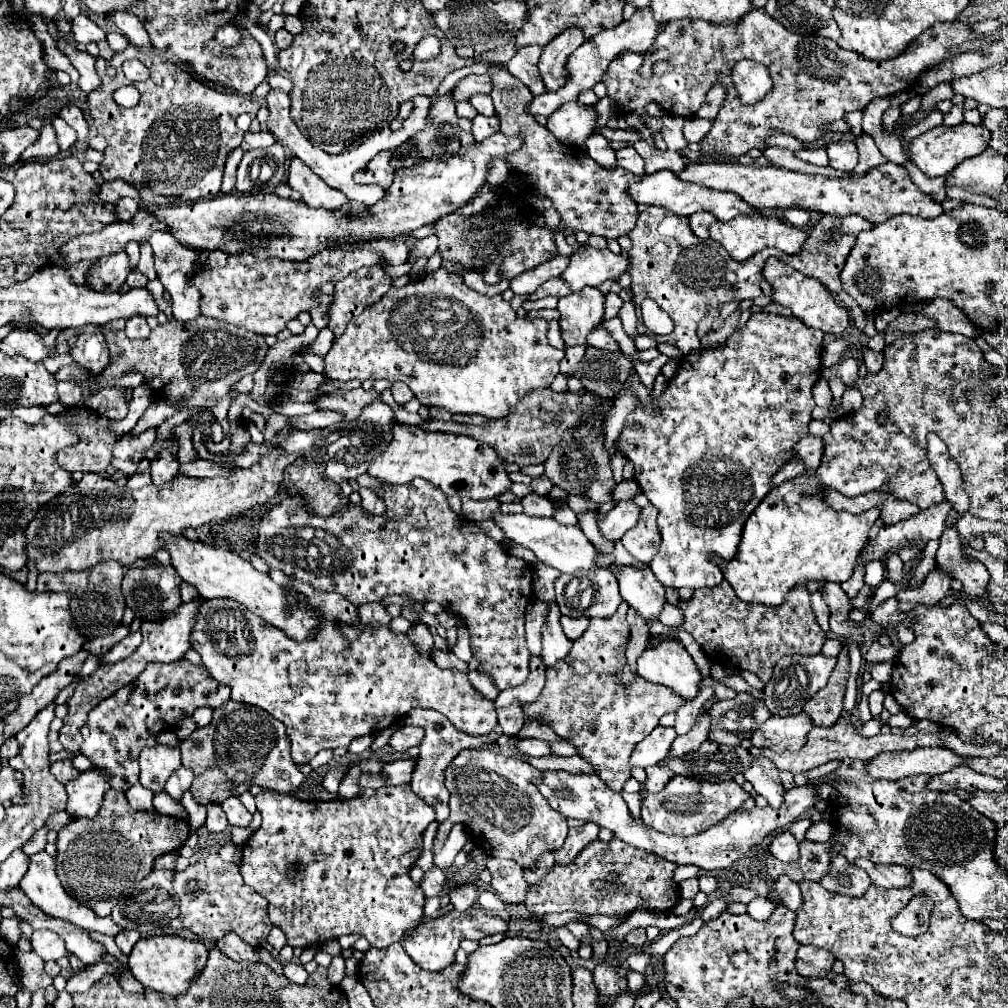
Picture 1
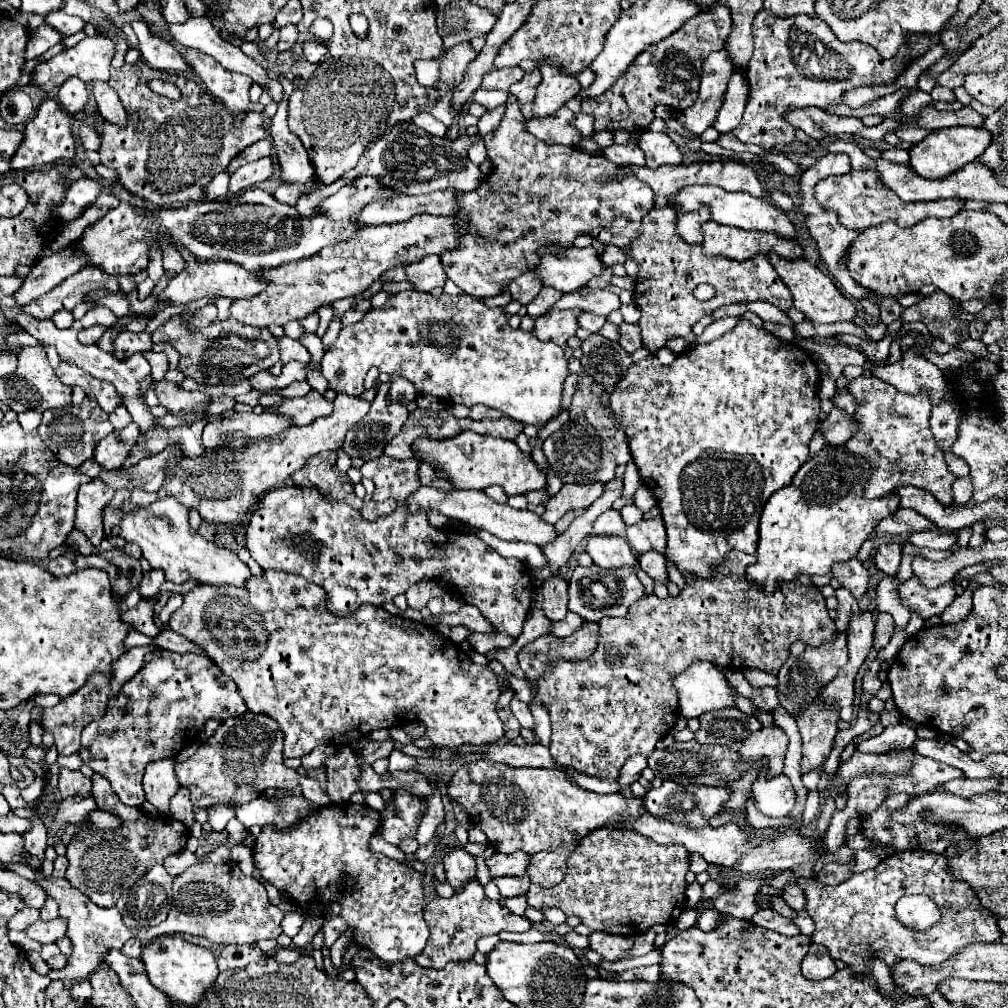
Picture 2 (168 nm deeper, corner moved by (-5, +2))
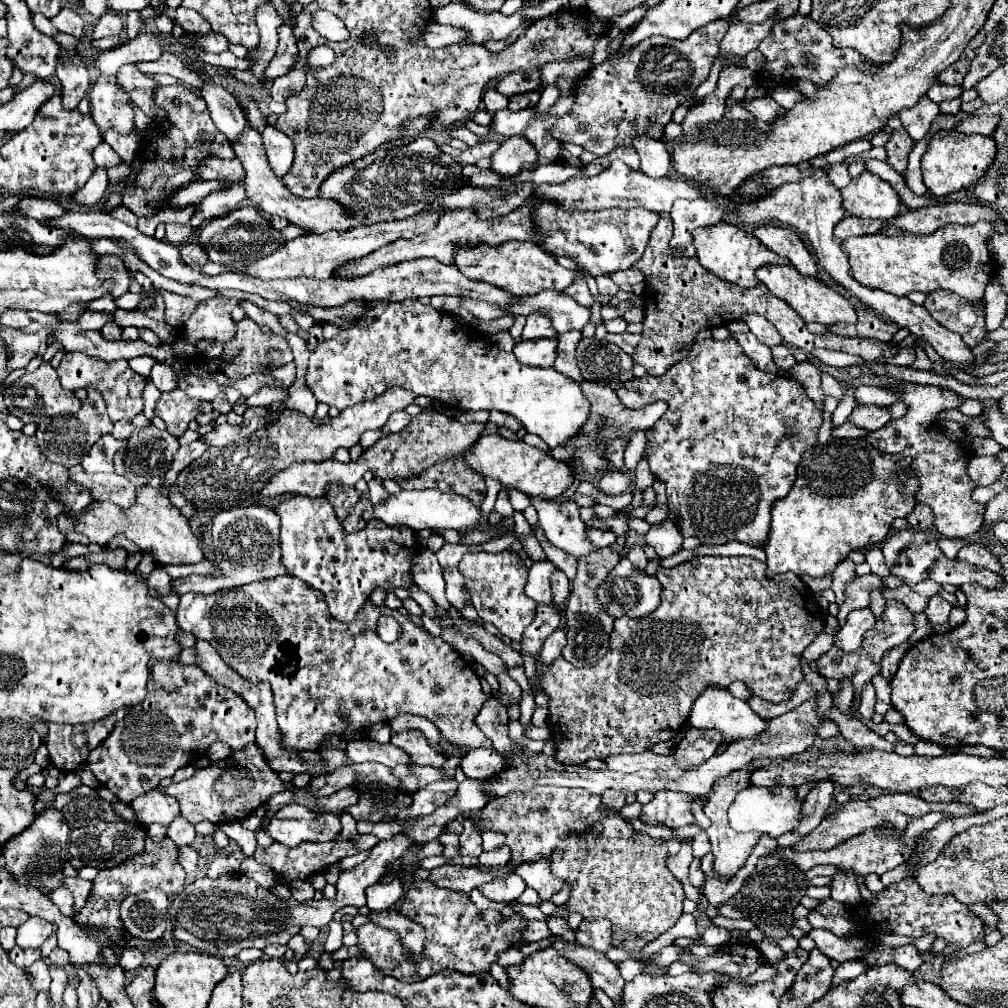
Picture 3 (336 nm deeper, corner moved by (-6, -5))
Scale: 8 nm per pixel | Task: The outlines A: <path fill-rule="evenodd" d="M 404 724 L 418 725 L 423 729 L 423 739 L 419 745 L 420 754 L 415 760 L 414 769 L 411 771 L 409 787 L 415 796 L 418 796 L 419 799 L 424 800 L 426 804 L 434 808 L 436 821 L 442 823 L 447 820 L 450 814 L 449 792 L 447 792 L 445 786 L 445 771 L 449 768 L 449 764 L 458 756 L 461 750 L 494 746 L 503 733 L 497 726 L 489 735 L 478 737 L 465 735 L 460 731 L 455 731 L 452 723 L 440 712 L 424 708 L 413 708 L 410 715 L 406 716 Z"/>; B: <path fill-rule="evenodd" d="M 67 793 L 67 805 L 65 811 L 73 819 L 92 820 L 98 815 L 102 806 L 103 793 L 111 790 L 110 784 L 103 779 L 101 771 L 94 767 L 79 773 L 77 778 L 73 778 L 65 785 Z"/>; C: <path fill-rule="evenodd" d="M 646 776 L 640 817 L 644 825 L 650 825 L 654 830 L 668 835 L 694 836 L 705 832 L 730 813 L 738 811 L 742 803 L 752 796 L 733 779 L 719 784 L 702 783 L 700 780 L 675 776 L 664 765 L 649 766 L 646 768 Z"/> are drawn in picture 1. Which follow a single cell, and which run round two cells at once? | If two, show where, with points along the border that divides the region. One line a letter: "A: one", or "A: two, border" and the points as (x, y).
A: one
B: one
C: two, border (673, 775), (662, 789), (644, 795)

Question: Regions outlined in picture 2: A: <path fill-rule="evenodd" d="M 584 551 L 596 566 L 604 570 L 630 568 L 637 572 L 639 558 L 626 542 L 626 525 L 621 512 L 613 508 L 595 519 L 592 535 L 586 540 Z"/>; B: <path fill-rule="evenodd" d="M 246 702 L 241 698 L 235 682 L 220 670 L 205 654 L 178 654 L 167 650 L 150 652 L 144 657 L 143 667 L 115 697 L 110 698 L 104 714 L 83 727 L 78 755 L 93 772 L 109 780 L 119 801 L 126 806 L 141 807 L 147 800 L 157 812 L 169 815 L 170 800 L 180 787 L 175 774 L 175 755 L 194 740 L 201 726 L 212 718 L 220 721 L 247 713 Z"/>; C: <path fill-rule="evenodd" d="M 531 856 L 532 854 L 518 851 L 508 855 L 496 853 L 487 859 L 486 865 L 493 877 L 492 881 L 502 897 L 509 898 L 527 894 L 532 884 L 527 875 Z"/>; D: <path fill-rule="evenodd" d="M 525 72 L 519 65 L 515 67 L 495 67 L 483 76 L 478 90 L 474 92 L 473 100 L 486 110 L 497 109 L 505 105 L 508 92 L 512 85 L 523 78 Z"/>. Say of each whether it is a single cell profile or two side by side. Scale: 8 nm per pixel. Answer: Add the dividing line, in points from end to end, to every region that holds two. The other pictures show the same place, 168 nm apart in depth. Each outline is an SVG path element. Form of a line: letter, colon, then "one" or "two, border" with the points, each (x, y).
A: two, border (592, 535), (620, 535), (625, 537)
B: two, border (174, 757), (162, 757), (149, 762), (144, 767), (141, 782), (146, 799)
C: two, border (526, 875), (500, 875), (493, 878)
D: two, border (480, 87), (494, 89), (507, 91)

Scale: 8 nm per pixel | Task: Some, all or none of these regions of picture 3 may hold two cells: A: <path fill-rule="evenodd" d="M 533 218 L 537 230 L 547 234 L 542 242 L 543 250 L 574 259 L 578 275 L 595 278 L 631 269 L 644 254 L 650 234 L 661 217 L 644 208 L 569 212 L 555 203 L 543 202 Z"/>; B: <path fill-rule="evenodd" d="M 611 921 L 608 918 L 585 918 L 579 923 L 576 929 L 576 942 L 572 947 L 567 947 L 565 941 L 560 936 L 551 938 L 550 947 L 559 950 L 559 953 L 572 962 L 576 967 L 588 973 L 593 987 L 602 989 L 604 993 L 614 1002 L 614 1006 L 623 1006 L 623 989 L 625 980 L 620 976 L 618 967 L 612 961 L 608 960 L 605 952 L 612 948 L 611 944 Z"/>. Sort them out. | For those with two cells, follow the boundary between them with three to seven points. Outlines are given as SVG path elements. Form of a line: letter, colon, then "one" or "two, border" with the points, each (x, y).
A: one
B: two, border (576, 942), (590, 947), (604, 952)

